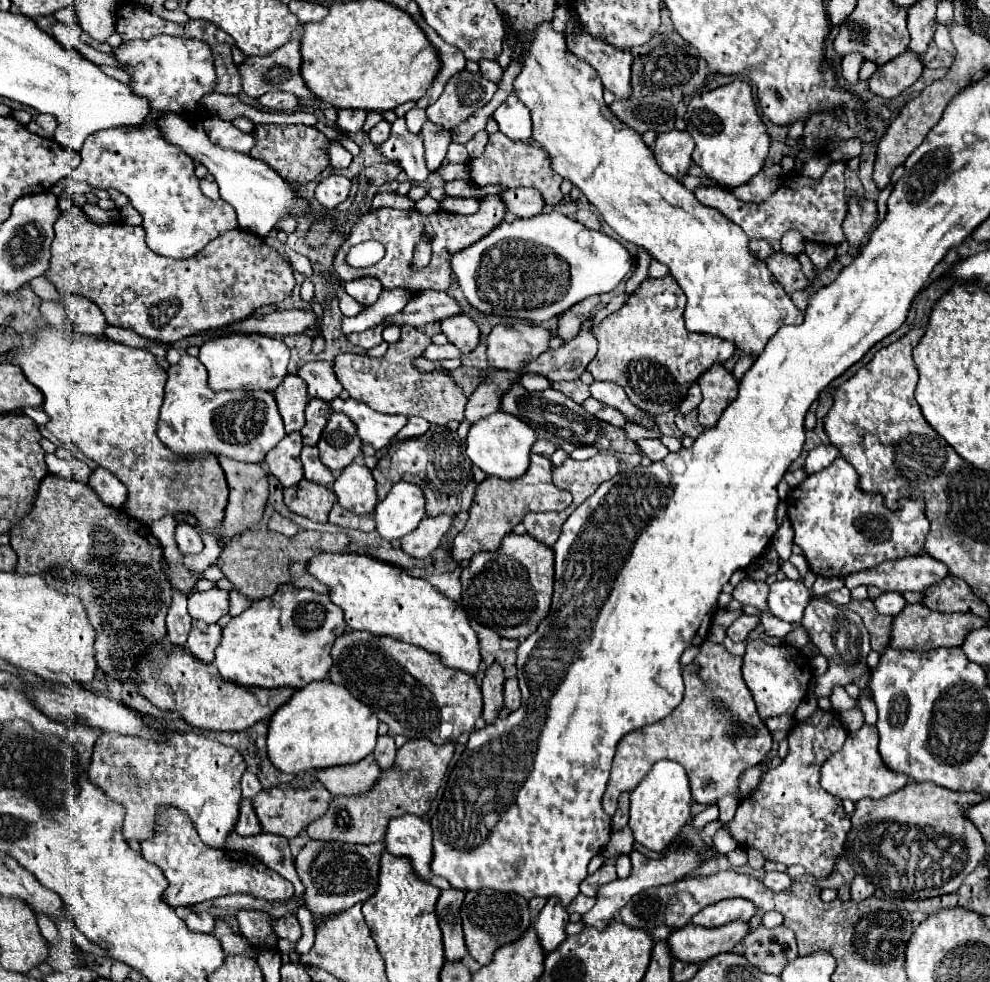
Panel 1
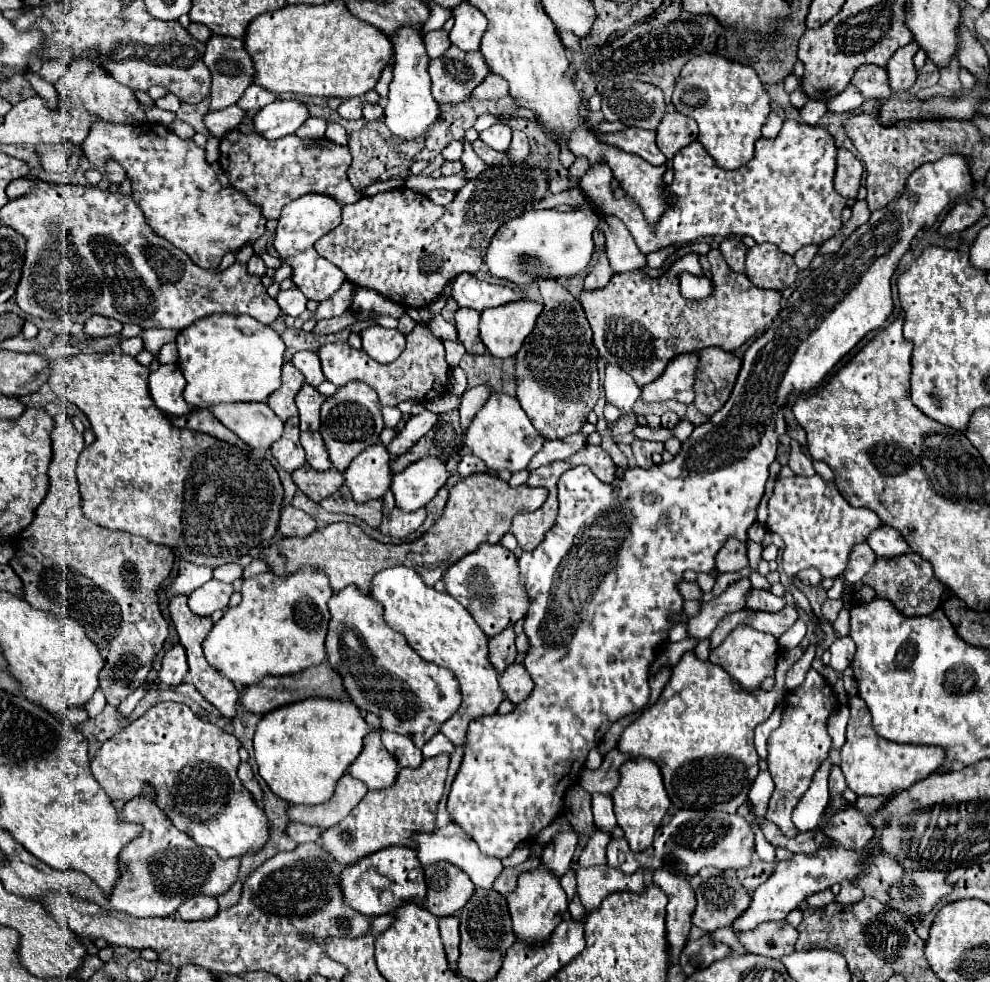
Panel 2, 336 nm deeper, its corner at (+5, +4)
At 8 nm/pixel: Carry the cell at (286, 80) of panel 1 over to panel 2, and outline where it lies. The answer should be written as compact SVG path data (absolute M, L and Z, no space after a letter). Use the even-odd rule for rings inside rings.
M212 35L206 41L206 53L204 53L204 63L212 73L212 87L210 87L210 109L224 109L230 107L238 101L238 97L248 89L248 85L254 79L254 65L250 55L244 49L242 39L234 37L220 37Z

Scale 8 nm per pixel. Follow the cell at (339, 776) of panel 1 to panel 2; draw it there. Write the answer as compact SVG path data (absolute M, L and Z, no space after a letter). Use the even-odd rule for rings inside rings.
M370 729L370 735L366 735L364 741L366 741L366 747L358 755L358 759L352 763L348 773L364 781L368 789L392 787L400 771L398 761L380 743L380 733L376 729Z

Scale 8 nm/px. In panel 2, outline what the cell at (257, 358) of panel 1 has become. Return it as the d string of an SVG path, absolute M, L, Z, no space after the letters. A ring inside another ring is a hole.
M210 315L210 319L198 319L198 323L178 333L176 347L180 355L178 367L186 377L182 395L192 407L266 401L280 387L284 341L270 325L262 325L248 315Z

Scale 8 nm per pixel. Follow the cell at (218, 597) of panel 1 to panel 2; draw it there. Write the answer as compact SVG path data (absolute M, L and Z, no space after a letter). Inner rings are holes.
M212 579L188 595L188 605L196 615L212 615L216 609L228 607L232 591L232 585Z

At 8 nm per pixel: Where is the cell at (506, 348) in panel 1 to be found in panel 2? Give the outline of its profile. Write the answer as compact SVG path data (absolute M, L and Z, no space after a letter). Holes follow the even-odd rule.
M512 301L482 311L480 337L486 349L496 357L514 357L524 339L534 329L542 305L534 301Z

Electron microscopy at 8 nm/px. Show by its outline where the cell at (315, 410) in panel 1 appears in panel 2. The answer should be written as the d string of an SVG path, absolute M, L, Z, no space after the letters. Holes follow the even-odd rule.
M308 383L302 385L302 389L296 395L302 431L318 431L318 427L320 427L320 407L322 407L324 401L326 401L326 397L322 393L318 393L316 387L310 387Z

